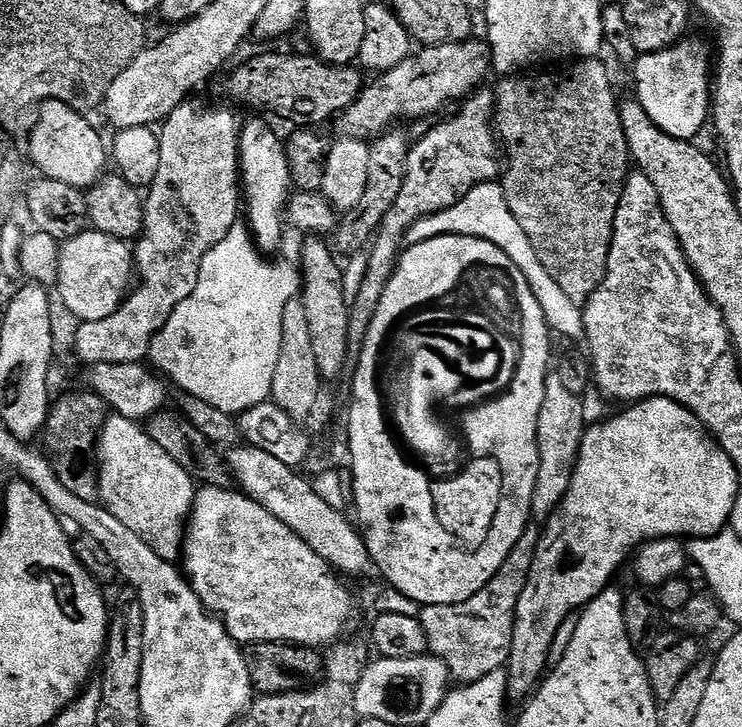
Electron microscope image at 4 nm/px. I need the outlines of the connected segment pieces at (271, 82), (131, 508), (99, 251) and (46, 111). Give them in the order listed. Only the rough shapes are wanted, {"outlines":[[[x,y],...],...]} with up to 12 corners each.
{"outlines":[[[264,52],[224,88],[244,108],[320,126],[360,96],[356,66]],[[137,421],[99,434],[99,503],[179,561],[198,491]],[[95,230],[63,241],[55,287],[77,321],[119,310],[134,252]],[[61,100],[39,105],[27,155],[41,177],[87,190],[110,152]]]}

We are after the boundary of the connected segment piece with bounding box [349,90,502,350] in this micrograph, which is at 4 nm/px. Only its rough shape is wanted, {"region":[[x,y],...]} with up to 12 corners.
{"region":[[491,91],[409,147],[350,304],[364,344],[408,229],[501,175]]}

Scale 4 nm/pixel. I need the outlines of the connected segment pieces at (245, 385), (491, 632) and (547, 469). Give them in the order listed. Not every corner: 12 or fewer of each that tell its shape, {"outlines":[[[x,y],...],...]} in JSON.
{"outlines":[[[237,226],[147,359],[235,417],[267,401],[295,263]],[[537,529],[461,604],[419,609],[457,685],[507,665]],[[554,374],[538,414],[532,516],[562,502],[586,431],[581,397]]]}

